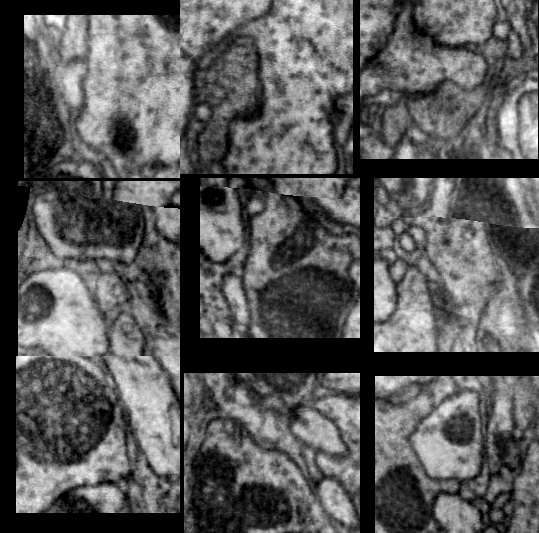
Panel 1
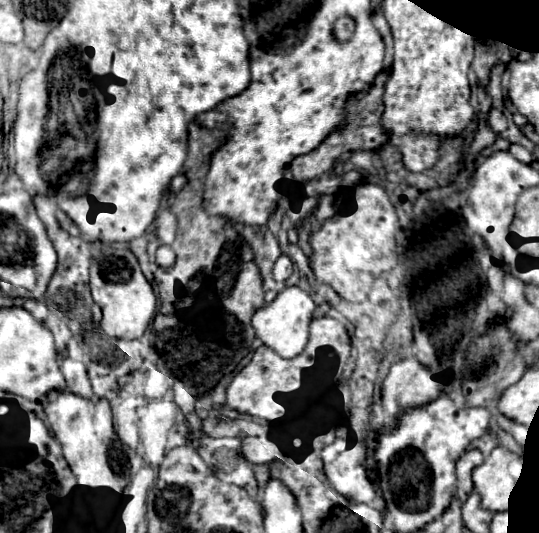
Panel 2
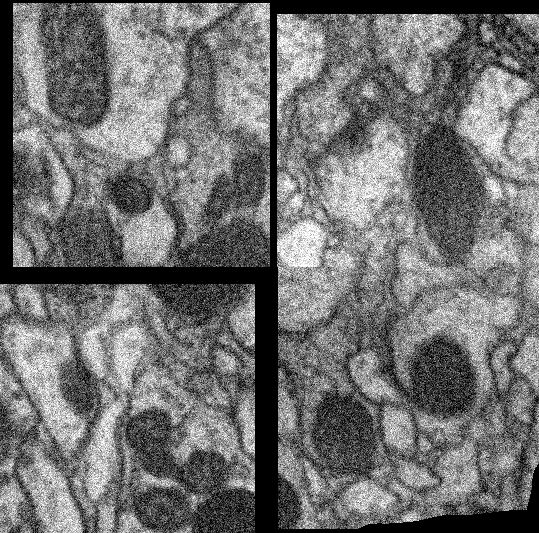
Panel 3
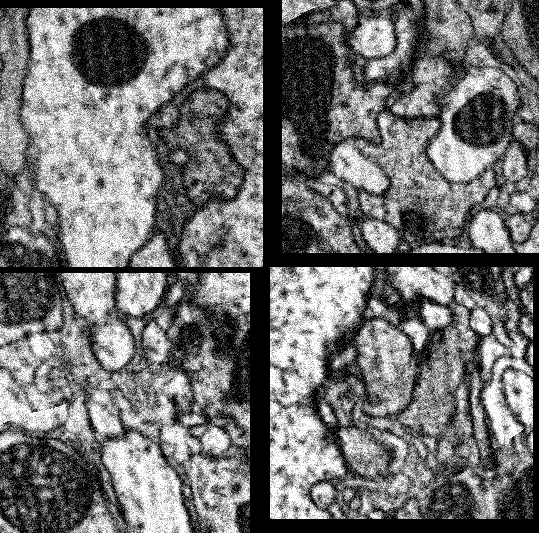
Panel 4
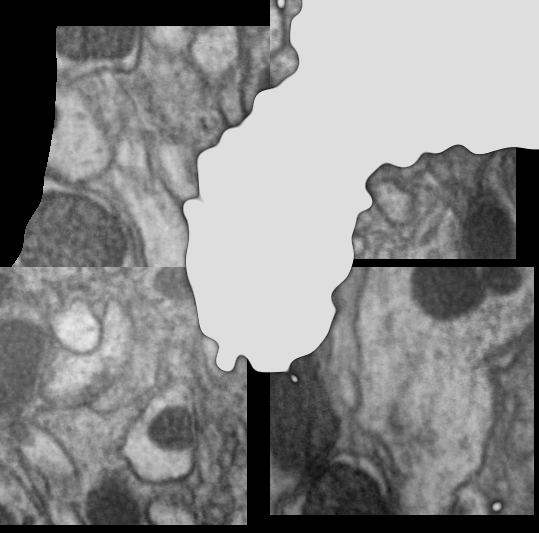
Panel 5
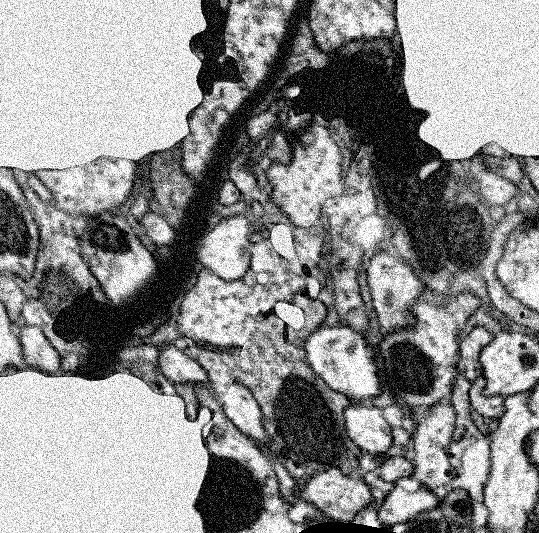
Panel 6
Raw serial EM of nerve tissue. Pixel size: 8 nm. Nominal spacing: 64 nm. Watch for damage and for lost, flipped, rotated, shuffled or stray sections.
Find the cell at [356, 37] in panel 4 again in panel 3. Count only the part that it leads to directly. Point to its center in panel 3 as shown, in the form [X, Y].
[300, 249]

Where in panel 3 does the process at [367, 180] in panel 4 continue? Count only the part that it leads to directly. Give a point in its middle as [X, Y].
[228, 364]

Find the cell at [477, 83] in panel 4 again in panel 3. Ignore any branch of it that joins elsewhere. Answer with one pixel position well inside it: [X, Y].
[365, 368]

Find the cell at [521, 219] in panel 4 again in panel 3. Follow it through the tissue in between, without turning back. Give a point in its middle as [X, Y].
[418, 477]

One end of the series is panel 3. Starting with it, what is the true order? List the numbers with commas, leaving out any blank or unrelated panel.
3, 2, 6, 1, 5, 4

